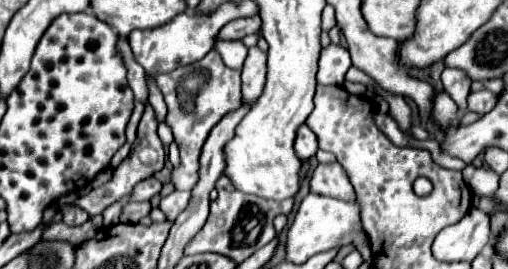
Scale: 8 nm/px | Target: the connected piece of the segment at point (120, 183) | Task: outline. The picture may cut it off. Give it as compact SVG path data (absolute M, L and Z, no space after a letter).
M147 102L147 104L145 104L145 114L143 114L143 118L141 118L141 122L139 122L139 128L137 128L137 138L135 138L135 142L133 142L131 154L113 170L111 182L107 182L105 186L93 188L91 192L83 194L81 198L75 200L75 204L81 206L83 210L87 210L87 214L93 218L93 216L101 214L107 206L111 206L113 202L117 202L119 198L127 196L127 194L133 190L133 186L135 186L137 182L141 182L143 178L149 178L149 176L153 176L157 170L161 170L161 168L163 168L163 162L165 162L165 150L163 150L163 144L161 144L161 140L159 140L159 136L157 136L157 116L155 116L153 106Z

